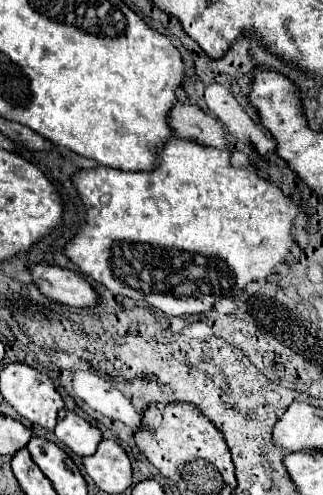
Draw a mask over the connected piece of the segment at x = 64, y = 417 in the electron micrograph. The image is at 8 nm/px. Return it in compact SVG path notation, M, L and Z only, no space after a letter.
M63 408L57 418L55 426L55 436L69 446L77 456L91 456L101 442L101 432L99 428L91 426L87 420L77 416L75 412Z

